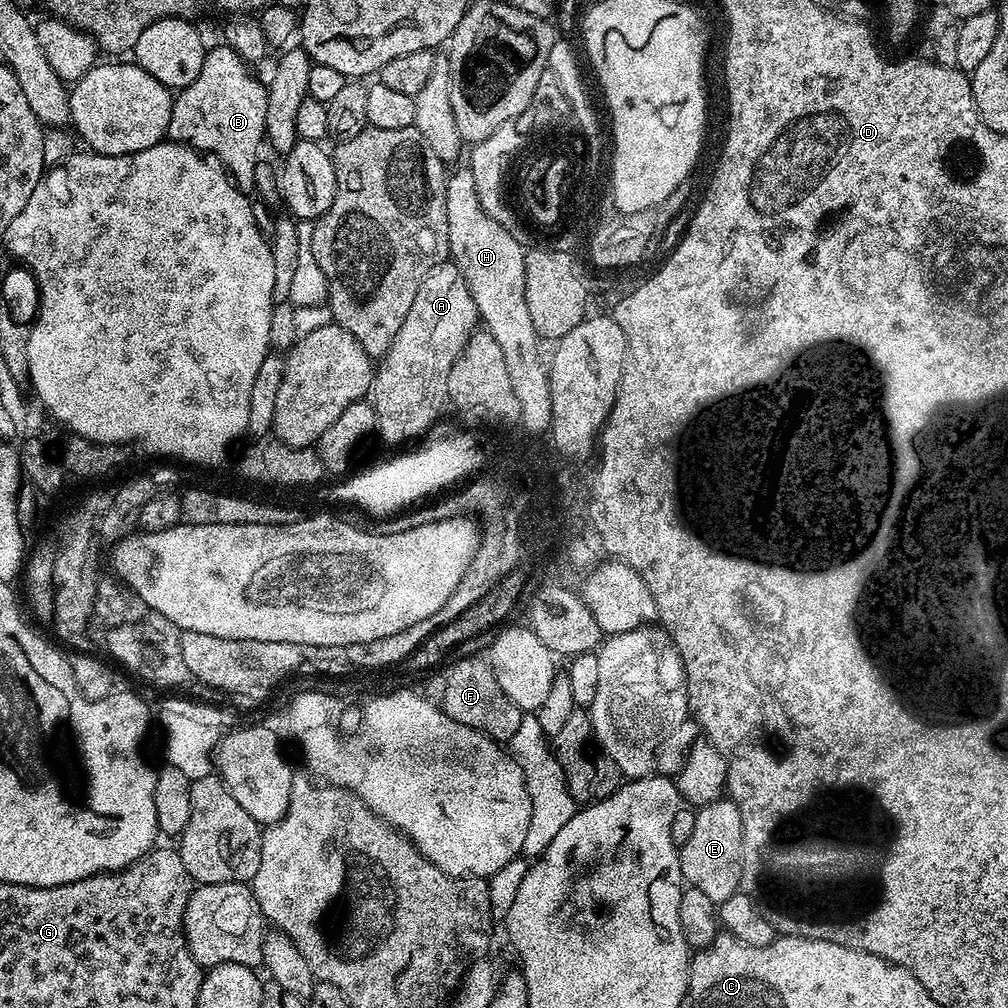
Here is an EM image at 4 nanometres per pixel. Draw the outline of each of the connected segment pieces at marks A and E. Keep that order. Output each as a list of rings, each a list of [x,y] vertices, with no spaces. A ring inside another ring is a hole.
[[[445,263],[442,270],[434,270],[422,282],[399,336],[379,357],[370,389],[370,403],[376,412],[376,432],[386,443],[404,444],[407,440],[416,440],[439,418],[440,411],[446,408],[450,370],[480,323],[481,314],[476,308],[474,294],[455,263]]]
[[[721,798],[711,801],[696,812],[696,822],[694,831],[690,838],[686,839],[684,844],[679,845],[680,854],[680,874],[681,877],[691,887],[702,890],[702,894],[706,894],[708,898],[713,900],[717,906],[722,902],[726,902],[726,898],[730,898],[741,887],[740,884],[740,847],[745,847],[744,839],[744,820],[740,816],[738,806],[732,803],[731,799]]]

